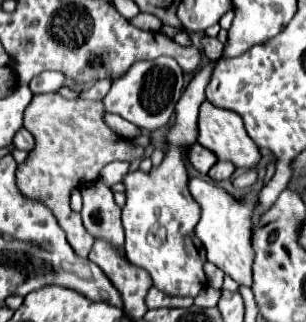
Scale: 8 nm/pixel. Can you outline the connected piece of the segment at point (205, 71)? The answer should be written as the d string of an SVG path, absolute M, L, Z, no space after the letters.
M209 61L201 67L183 91L175 107L175 121L169 125L165 135L165 155L161 165L153 165L147 173L141 169L129 171L123 177L127 201L121 219L125 227L127 259L133 265L143 267L151 275L153 285L173 297L197 297L197 293L207 285L203 273L205 251L193 231L201 217L201 205L187 191L189 177L185 169L185 155L187 149L197 143L197 115L205 101L205 87L211 81L215 63L217 61Z

